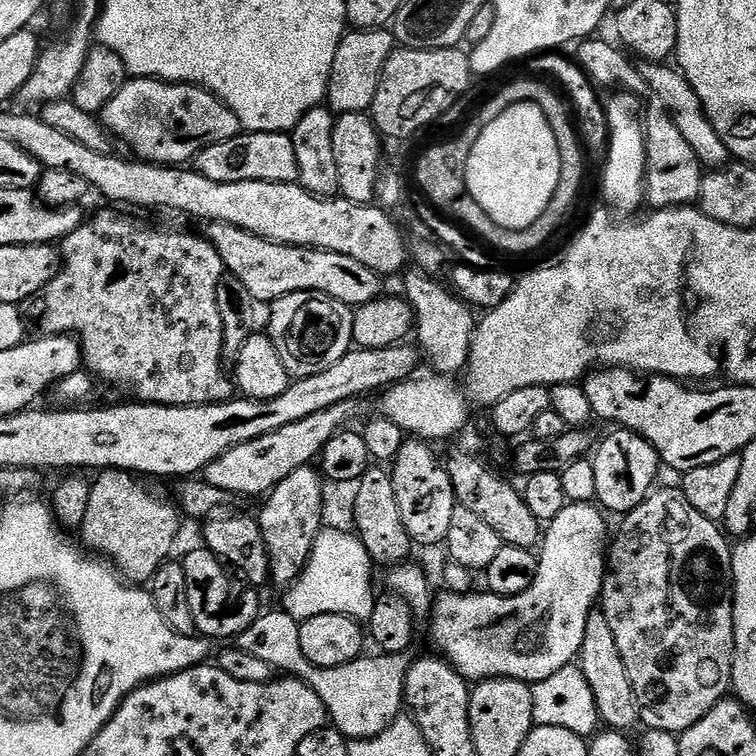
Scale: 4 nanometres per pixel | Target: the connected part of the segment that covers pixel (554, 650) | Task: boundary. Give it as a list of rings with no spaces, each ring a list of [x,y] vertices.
[[[573,501],[549,521],[538,554],[538,574],[521,594],[444,592],[437,600],[432,616],[432,638],[445,659],[465,680],[479,682],[502,676],[537,684],[569,667],[579,657],[585,640],[586,622],[603,592],[607,569],[608,526],[603,515],[605,513],[595,503]]]

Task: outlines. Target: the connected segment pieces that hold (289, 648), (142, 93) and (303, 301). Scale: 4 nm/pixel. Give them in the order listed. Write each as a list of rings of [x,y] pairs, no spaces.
[[[287,610],[267,612],[265,611],[257,616],[253,624],[246,626],[246,630],[242,630],[234,637],[235,647],[246,650],[246,654],[254,654],[254,658],[262,658],[274,670],[280,671],[281,668],[284,671],[281,673],[287,674],[289,677],[303,678],[318,694],[318,698],[322,698],[322,702],[328,708],[329,717],[334,721],[334,727],[337,732],[341,732],[343,736],[348,737],[349,741],[368,740],[371,736],[382,734],[382,730],[389,728],[398,719],[404,704],[406,674],[413,661],[413,657],[408,652],[376,652],[374,656],[364,654],[361,655],[360,659],[351,660],[350,663],[343,664],[342,666],[317,668],[308,663],[308,659],[306,659],[300,649],[301,621],[294,619]]]
[[[129,78],[110,98],[102,120],[136,151],[133,153],[139,159],[161,166],[187,165],[205,144],[229,140],[242,131],[235,109],[216,93],[198,84],[159,78]]]
[[[291,292],[271,305],[272,321],[267,331],[276,343],[278,354],[286,366],[289,377],[320,374],[352,347],[353,309],[338,298],[324,292]]]

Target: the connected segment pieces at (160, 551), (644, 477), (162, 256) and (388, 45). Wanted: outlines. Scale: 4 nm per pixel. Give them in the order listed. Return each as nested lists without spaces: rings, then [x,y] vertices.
[[[109,468],[97,476],[100,477],[92,480],[90,506],[86,506],[82,525],[83,543],[88,543],[93,553],[111,561],[129,581],[151,581],[161,564],[173,555],[172,547],[180,536],[180,509],[169,497],[167,500],[151,492],[139,475]]]
[[[628,426],[616,431],[620,432],[610,433],[601,444],[599,441],[595,445],[594,455],[591,457],[594,466],[594,486],[596,500],[603,509],[609,513],[612,511],[627,514],[633,512],[646,497],[652,495],[657,487],[656,479],[660,476],[662,461],[655,444],[651,444],[639,432]]]
[[[96,216],[85,219],[62,241],[62,267],[56,277],[31,301],[30,307],[36,316],[40,316],[40,332],[44,334],[72,334],[78,337],[84,350],[84,364],[89,373],[102,379],[121,380],[128,384],[137,401],[145,404],[220,404],[234,396],[234,380],[231,375],[224,376],[226,361],[223,356],[223,324],[218,310],[218,288],[222,283],[226,269],[218,250],[211,240],[192,232],[167,232],[164,228],[147,228],[144,224],[135,224],[132,220],[111,220],[108,216]]]
[[[384,26],[352,28],[345,31],[338,46],[338,54],[334,54],[334,66],[328,79],[326,104],[333,113],[367,113],[371,109],[374,94],[378,94],[378,82],[382,78],[382,70],[394,51],[392,40],[394,41],[393,33]]]

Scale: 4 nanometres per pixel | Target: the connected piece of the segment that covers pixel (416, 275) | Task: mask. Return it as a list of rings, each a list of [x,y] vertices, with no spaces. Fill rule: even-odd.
[[[409,267],[403,273],[403,276],[405,275],[403,295],[412,306],[414,336],[420,339],[419,347],[426,356],[428,351],[428,356],[436,367],[433,369],[437,373],[463,373],[467,369],[469,358],[472,357],[472,340],[476,337],[478,323],[477,313],[473,311],[468,301],[457,295],[445,281],[444,285],[442,281],[432,277],[435,275],[427,267],[419,267],[412,269]]]

